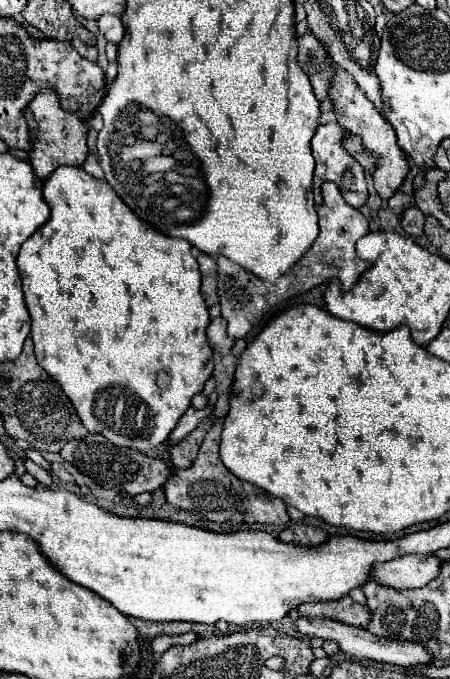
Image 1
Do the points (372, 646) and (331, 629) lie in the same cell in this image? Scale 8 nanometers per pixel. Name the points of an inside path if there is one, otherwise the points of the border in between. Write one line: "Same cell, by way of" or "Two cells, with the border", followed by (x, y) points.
Same cell, by way of (351, 642)

